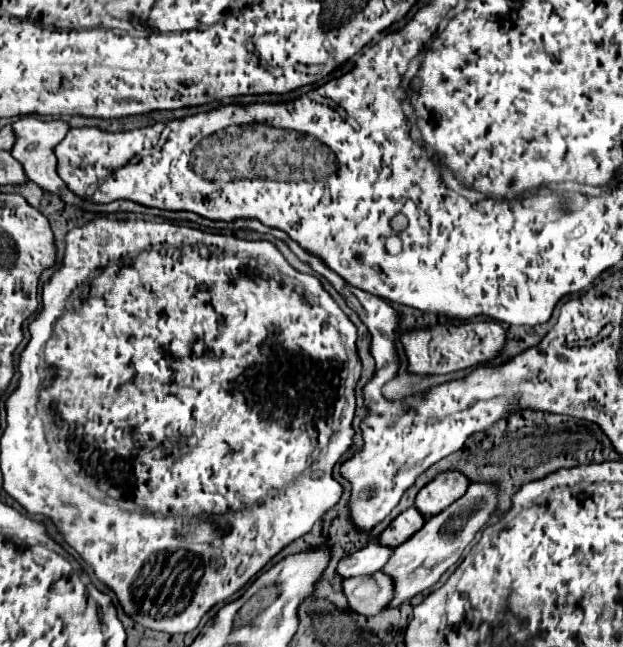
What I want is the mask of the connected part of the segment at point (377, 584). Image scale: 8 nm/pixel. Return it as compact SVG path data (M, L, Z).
M382 572L348 578L342 582L342 592L348 598L350 610L362 616L374 616L382 612L392 598L392 590L392 580Z

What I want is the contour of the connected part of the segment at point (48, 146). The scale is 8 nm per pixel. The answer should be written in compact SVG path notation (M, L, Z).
M22 116L18 122L12 124L12 130L14 130L14 136L16 136L16 142L12 146L12 154L14 158L24 166L28 178L32 182L36 182L40 188L44 188L46 192L52 192L56 196L60 196L62 202L66 204L72 204L72 206L78 206L82 208L84 212L98 212L98 214L112 214L112 212L140 212L140 214L152 214L152 216L160 216L164 220L170 220L174 218L170 212L164 212L164 210L156 210L156 208L146 208L146 206L140 206L140 204L134 204L134 202L128 202L128 200L120 200L120 202L112 202L112 204L92 204L92 202L86 202L82 198L78 198L76 194L72 194L68 190L68 186L58 178L56 174L56 156L54 156L54 146L66 136L68 132L68 124L62 122L62 120L38 120L34 116Z

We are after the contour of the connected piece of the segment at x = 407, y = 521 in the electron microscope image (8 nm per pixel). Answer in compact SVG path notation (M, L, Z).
M410 508L390 522L390 526L380 534L378 542L384 546L400 546L412 534L416 534L422 526L424 526L424 518L420 516L420 512Z

